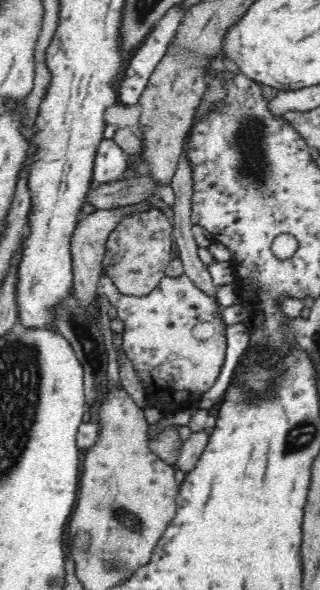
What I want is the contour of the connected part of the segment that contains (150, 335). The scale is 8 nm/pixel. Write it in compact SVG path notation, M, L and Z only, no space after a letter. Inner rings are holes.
M185 272L178 277L164 275L156 289L144 296L121 294L104 273L97 288L97 292L104 293L111 305L116 307L117 317L123 321L123 349L147 397L164 403L168 411L177 412L194 396L199 399L214 385L224 363L227 345L226 324L216 297L202 291Z

